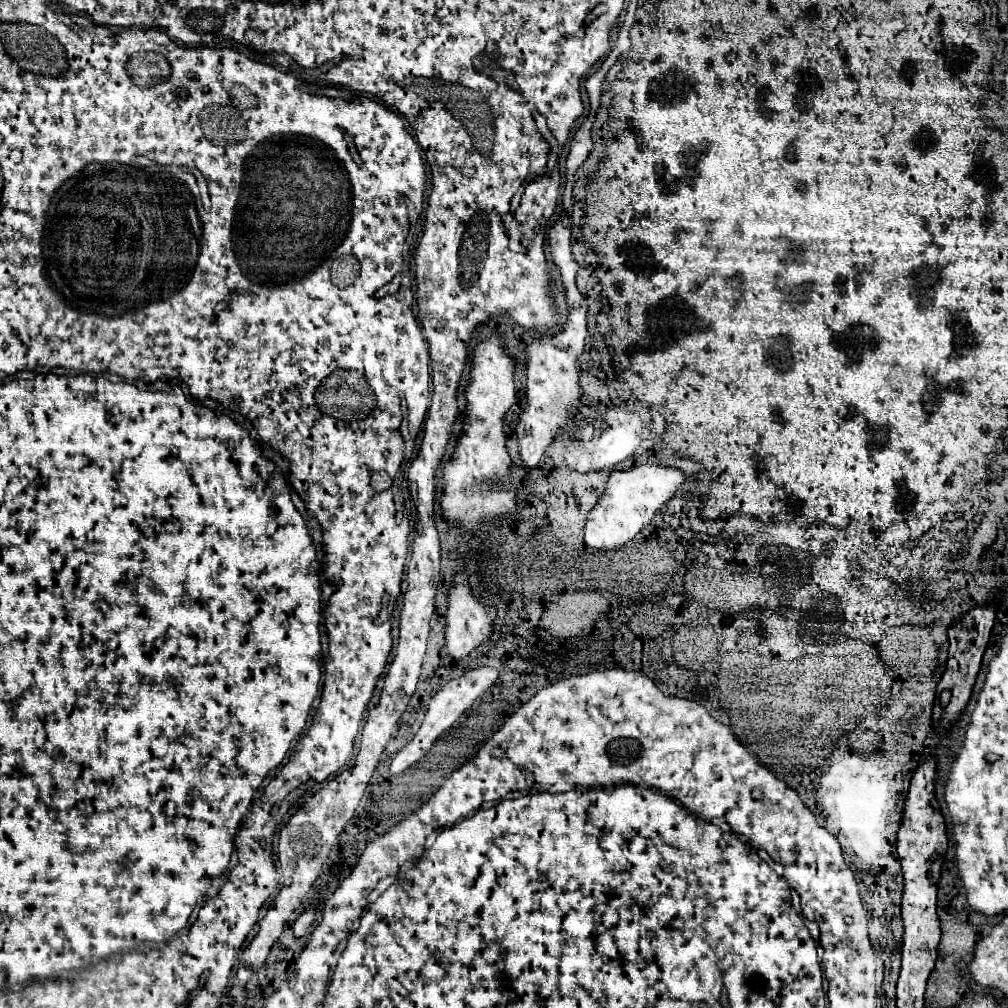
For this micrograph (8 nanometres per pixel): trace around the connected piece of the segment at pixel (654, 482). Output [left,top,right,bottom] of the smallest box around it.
[584,466,686,550]

